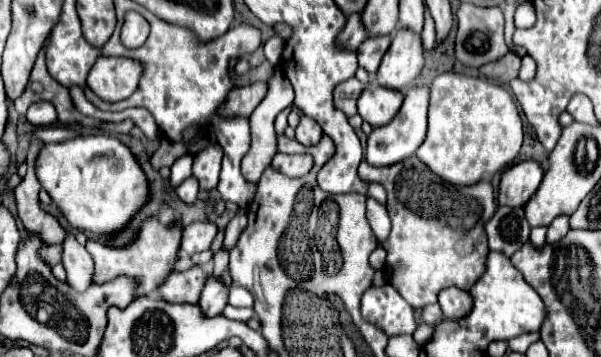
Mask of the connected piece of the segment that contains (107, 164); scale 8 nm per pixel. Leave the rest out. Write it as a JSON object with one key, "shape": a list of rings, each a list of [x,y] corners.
{"shape":[[[79,136],[61,144],[45,144],[41,158],[37,158],[37,178],[73,228],[85,228],[97,236],[111,238],[113,234],[123,232],[135,214],[139,214],[139,210],[149,202],[149,180],[141,164],[115,136]]]}

